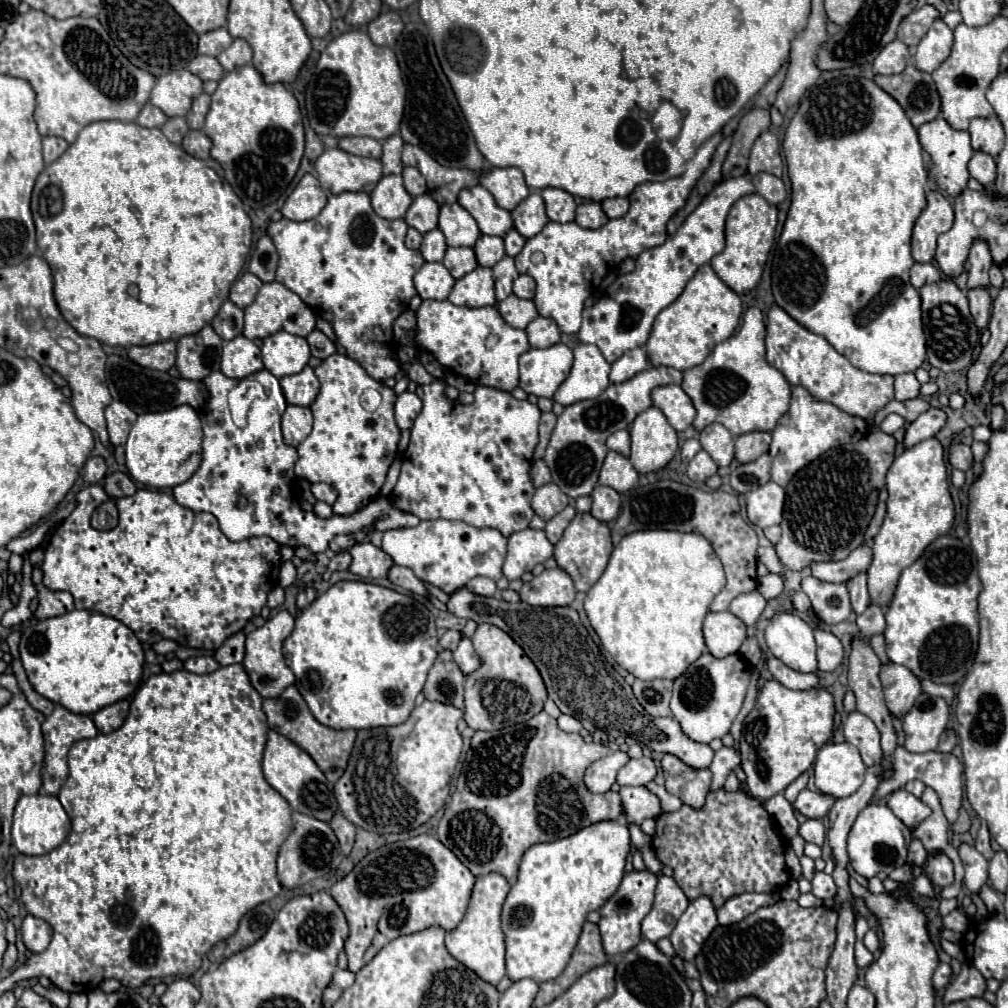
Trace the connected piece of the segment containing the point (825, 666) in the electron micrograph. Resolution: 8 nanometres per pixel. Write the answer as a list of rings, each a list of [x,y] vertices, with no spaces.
[[[815,628],[815,642],[817,642],[817,660],[819,670],[833,672],[843,662],[843,646],[835,634],[823,628]]]

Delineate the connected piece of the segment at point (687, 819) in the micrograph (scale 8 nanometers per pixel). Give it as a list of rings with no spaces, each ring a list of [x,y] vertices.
[[[725,788],[709,792],[707,802],[703,808],[693,810],[689,806],[681,806],[675,812],[665,812],[657,818],[657,830],[651,838],[653,850],[657,858],[671,866],[673,878],[679,884],[679,888],[685,892],[689,900],[695,900],[699,896],[709,896],[715,908],[721,908],[725,900],[737,894],[745,892],[779,892],[789,880],[789,868],[785,864],[785,850],[787,840],[783,834],[775,828],[771,816],[763,808],[763,800],[751,798],[745,790],[727,792]]]

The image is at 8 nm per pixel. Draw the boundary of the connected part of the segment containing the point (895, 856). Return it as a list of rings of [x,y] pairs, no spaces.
[[[869,804],[859,812],[849,832],[847,838],[849,864],[863,878],[885,876],[893,868],[901,868],[907,862],[907,846],[909,846],[907,842],[909,842],[909,828],[891,812],[891,808],[887,804]]]

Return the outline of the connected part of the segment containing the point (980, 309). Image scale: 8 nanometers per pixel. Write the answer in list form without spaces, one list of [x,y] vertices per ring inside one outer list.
[[[975,288],[975,290],[967,292],[967,298],[969,298],[969,304],[971,304],[971,314],[973,314],[975,326],[979,330],[987,328],[989,316],[991,316],[991,298],[989,298],[989,292],[983,290],[983,288]]]

